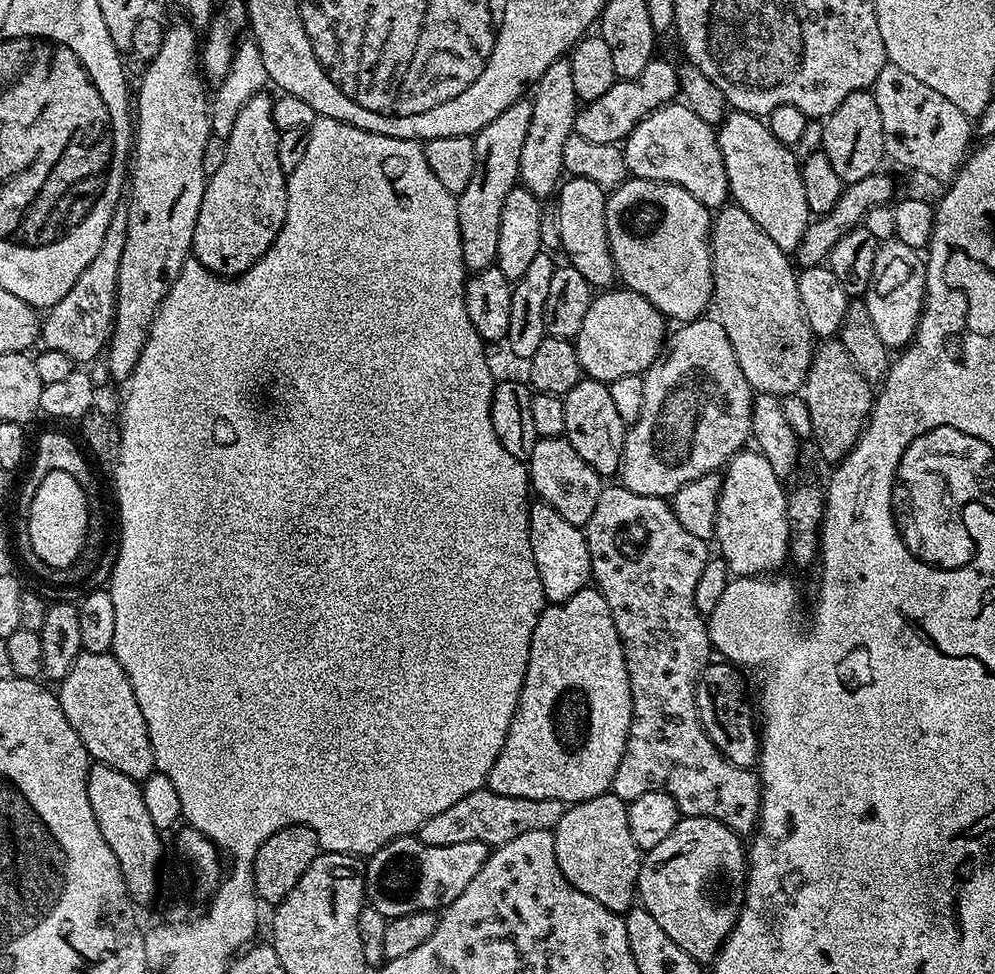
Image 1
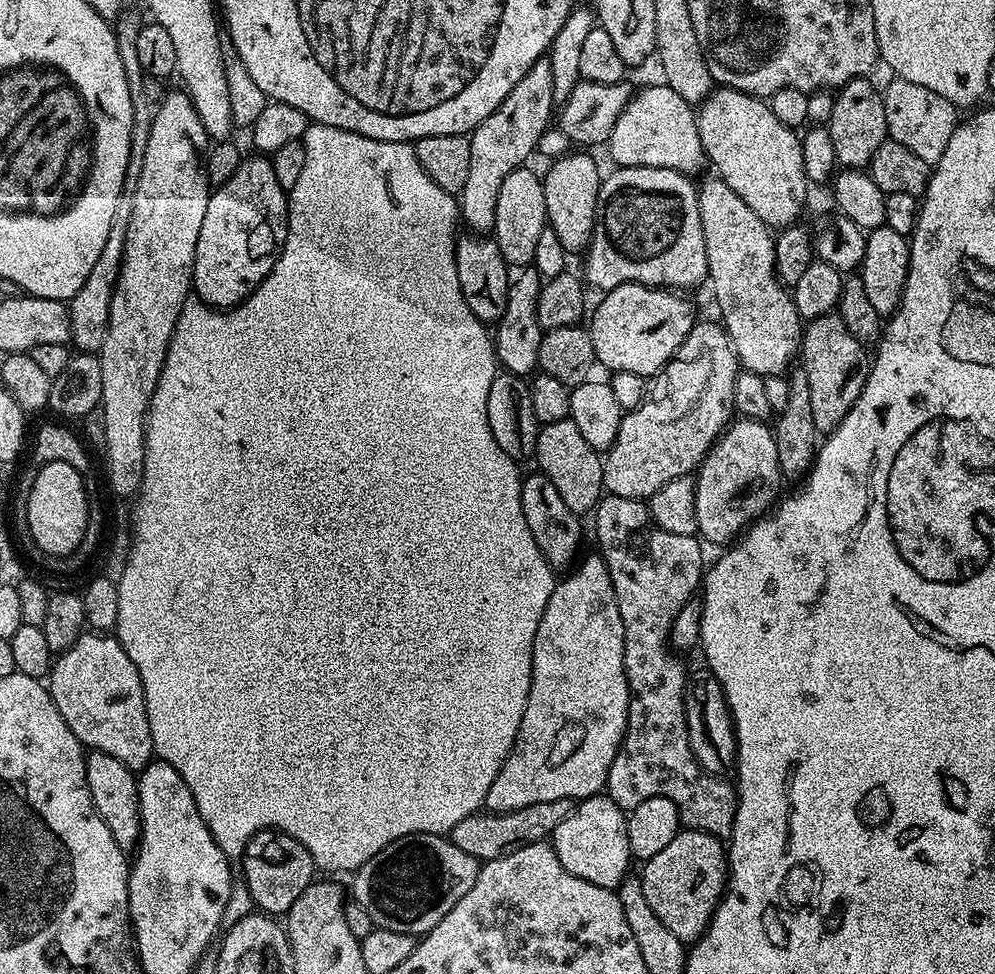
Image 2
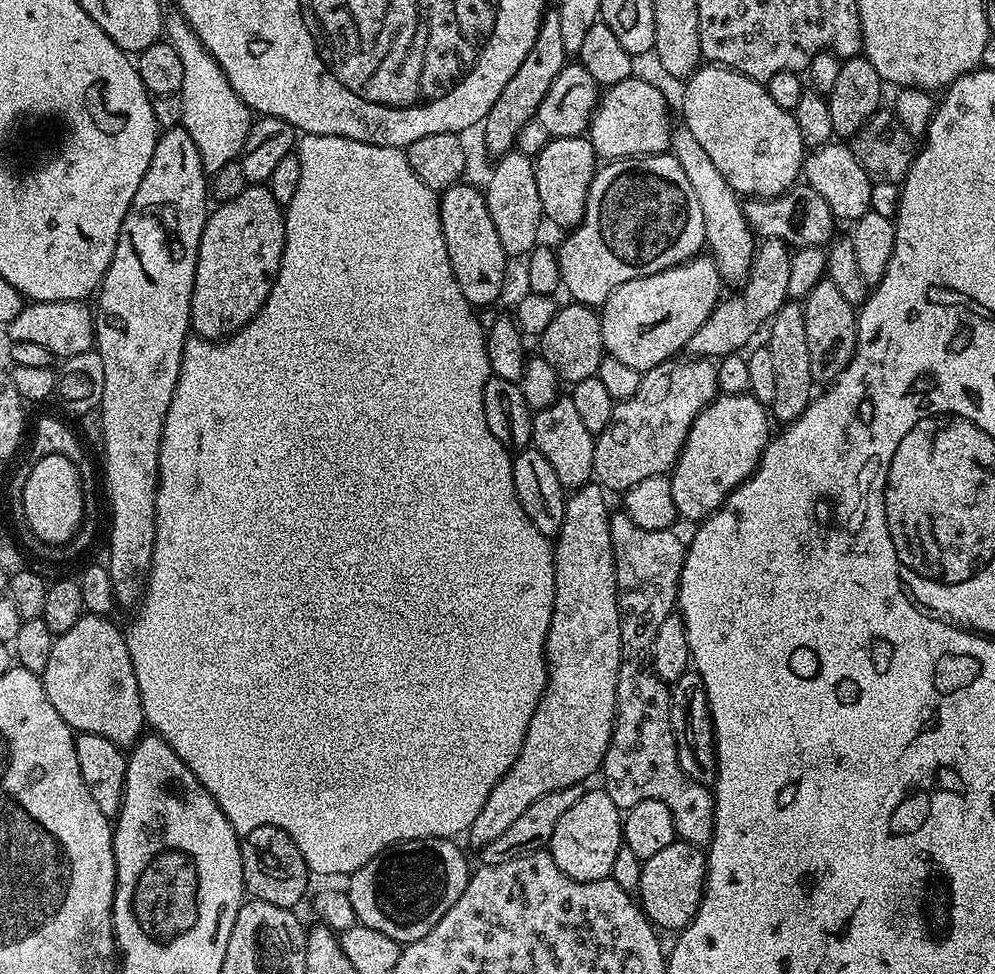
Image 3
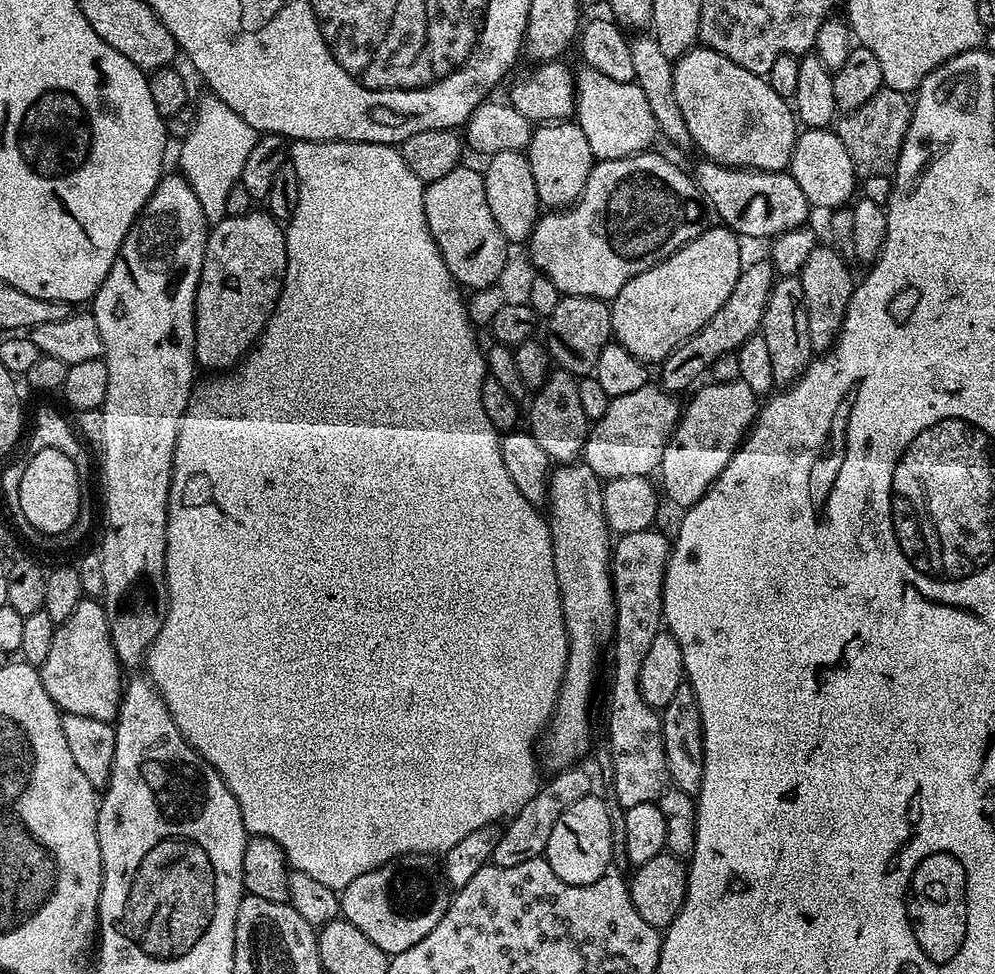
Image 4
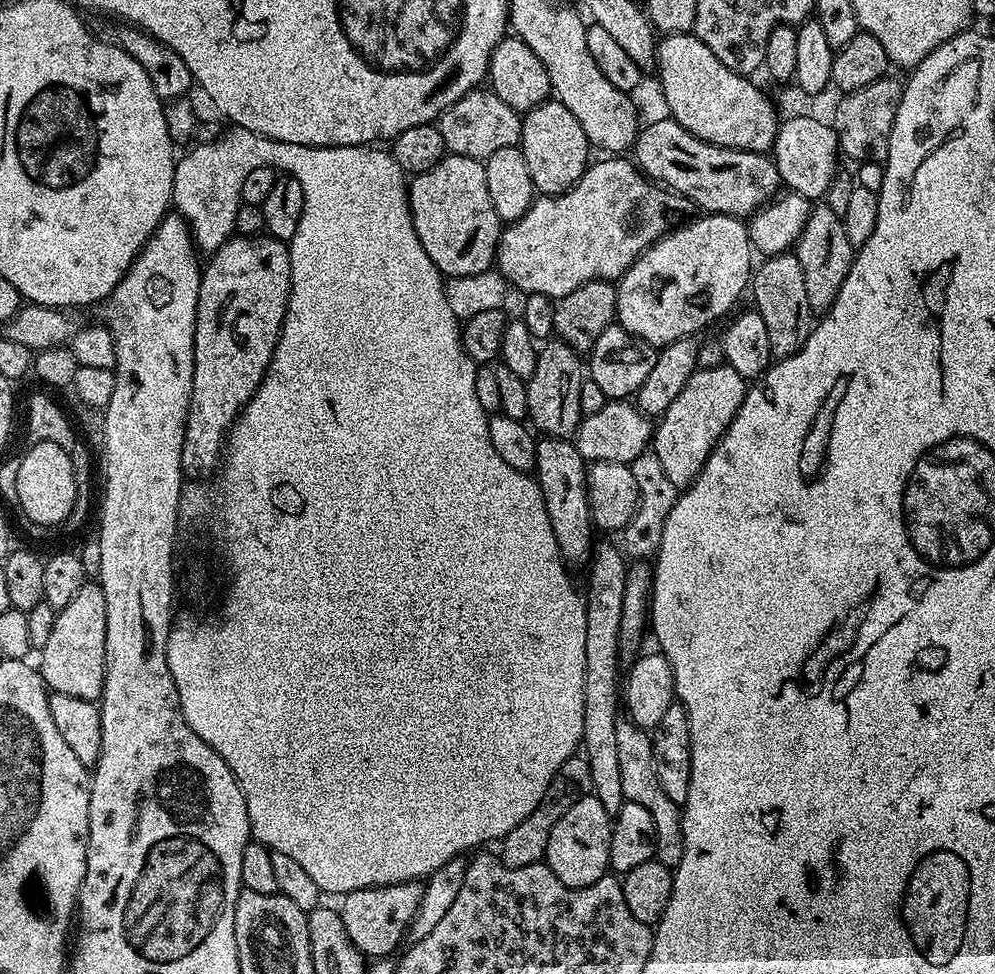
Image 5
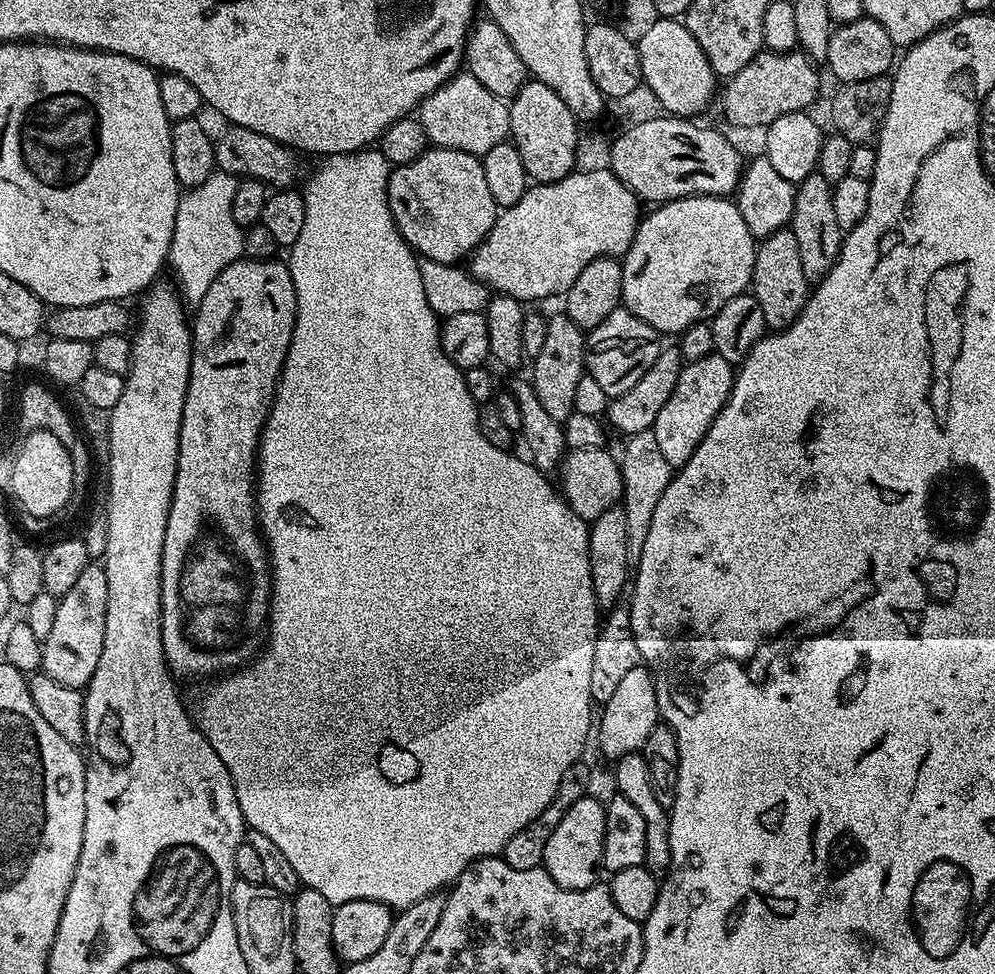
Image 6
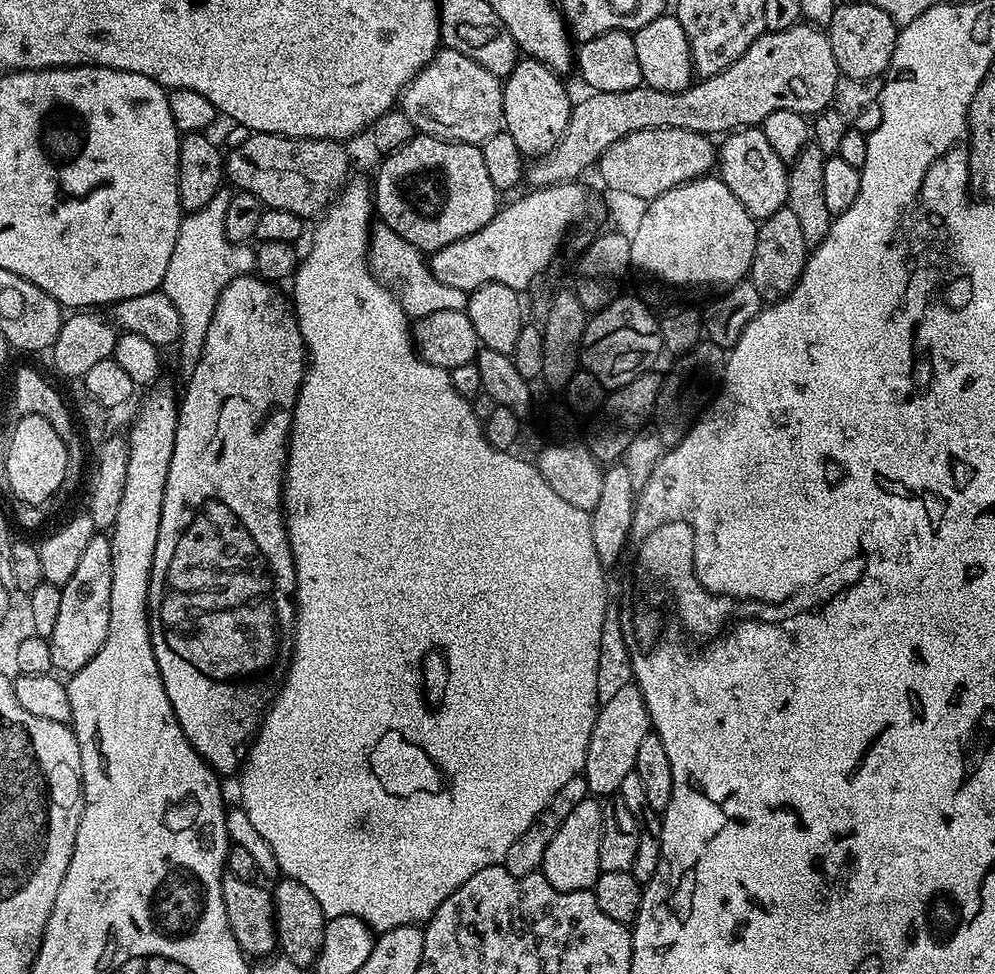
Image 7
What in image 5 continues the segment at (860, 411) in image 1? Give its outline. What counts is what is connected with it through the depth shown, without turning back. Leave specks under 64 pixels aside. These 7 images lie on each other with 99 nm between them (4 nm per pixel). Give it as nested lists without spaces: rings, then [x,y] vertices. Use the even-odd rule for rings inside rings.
[[[823,202],[813,207],[810,218],[806,218],[806,226],[796,243],[794,254],[798,262],[802,262],[802,278],[806,282],[806,298],[810,302],[813,313],[824,314],[831,308],[834,298],[838,298],[838,290],[842,290],[842,282],[846,282],[846,274],[850,274],[850,266],[854,255],[854,245],[846,238],[844,221],[830,206]]]

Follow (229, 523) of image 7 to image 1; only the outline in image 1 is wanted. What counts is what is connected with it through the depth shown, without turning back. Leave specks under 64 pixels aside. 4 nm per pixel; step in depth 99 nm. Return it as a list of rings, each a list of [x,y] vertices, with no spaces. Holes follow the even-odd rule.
[[[260,91],[242,106],[227,138],[226,159],[217,173],[207,177],[202,206],[198,206],[192,252],[196,260],[217,276],[231,278],[250,270],[250,266],[254,266],[254,262],[261,260],[266,250],[272,248],[272,243],[278,238],[278,230],[282,230],[286,222],[289,177],[282,170],[282,166],[278,166],[278,138],[281,131],[274,122],[273,97],[267,94],[267,91]]]

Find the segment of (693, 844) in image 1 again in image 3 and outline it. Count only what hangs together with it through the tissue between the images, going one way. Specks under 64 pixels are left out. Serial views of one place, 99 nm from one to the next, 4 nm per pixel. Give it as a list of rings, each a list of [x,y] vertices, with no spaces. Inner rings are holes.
[[[677,839],[666,846],[666,850],[654,854],[654,858],[643,861],[638,903],[657,929],[685,928],[696,917],[707,878],[708,862],[705,853],[688,841]]]

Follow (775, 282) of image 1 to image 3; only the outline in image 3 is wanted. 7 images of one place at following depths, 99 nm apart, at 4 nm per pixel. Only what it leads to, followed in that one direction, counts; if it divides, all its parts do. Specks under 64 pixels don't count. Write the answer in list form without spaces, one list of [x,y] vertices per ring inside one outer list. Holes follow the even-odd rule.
[[[683,126],[673,127],[671,155],[676,157],[678,166],[686,173],[690,186],[698,197],[698,206],[702,206],[704,219],[704,243],[707,251],[714,257],[721,281],[728,280],[735,286],[743,285],[748,279],[748,272],[752,269],[753,257],[758,247],[757,237],[748,227],[744,217],[744,204],[741,197],[732,191],[730,182],[722,178],[718,166],[706,155],[706,149],[690,134],[690,130]]]

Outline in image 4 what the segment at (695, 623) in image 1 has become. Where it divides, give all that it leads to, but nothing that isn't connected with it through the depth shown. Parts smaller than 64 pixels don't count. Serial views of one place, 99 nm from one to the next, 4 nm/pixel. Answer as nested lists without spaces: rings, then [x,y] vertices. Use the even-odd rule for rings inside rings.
[[[647,528],[634,534],[620,536],[612,549],[612,593],[616,599],[616,626],[610,641],[612,648],[612,693],[608,696],[608,745],[612,768],[612,788],[614,799],[621,807],[629,808],[639,804],[656,804],[662,810],[662,818],[666,818],[666,848],[673,856],[690,858],[694,854],[696,841],[696,802],[687,796],[670,778],[670,770],[666,762],[666,750],[660,725],[661,713],[650,707],[640,693],[639,675],[642,662],[649,653],[654,636],[662,631],[664,618],[664,575],[668,565],[670,551],[669,537],[659,530]]]

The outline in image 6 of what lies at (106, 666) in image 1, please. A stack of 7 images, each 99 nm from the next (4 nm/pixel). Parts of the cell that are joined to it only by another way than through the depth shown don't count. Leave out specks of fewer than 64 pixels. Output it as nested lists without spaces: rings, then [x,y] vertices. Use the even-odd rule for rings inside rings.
[[[90,562],[77,579],[73,588],[58,600],[58,614],[54,614],[54,627],[42,641],[40,668],[43,675],[54,678],[71,688],[87,689],[98,658],[102,658],[102,642],[106,634],[106,606],[110,586],[106,586],[103,563]]]

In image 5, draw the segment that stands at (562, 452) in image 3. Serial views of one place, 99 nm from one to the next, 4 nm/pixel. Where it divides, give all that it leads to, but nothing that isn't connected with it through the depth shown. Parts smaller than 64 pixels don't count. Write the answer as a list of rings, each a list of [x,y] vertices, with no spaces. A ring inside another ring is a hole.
[[[559,338],[549,339],[539,349],[538,366],[534,366],[534,374],[526,382],[526,399],[530,402],[528,420],[537,433],[561,438],[575,437],[576,427],[582,419],[580,395],[582,382],[586,379],[585,368],[581,353],[577,352],[573,345],[566,344]]]

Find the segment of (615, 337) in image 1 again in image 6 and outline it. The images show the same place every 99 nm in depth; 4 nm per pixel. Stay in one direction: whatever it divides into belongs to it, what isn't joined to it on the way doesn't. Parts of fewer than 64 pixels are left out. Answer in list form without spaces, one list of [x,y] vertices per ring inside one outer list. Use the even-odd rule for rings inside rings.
[[[684,196],[680,200],[669,200],[667,204],[653,207],[651,211],[649,216],[647,213],[641,219],[638,230],[634,234],[634,242],[622,257],[624,265],[622,270],[622,304],[623,307],[630,310],[630,314],[634,314],[638,318],[642,318],[642,322],[654,326],[656,332],[679,334],[685,332],[690,326],[711,321],[714,313],[722,310],[722,306],[726,306],[726,302],[730,302],[730,298],[741,295],[751,285],[757,241],[750,234],[746,222],[742,222],[742,214],[736,209],[735,203],[723,196]]]

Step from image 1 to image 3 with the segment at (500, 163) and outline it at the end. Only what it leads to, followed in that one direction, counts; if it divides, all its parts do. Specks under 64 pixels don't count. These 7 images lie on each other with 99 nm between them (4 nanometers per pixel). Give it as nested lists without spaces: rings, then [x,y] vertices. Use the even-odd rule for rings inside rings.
[[[559,11],[545,12],[544,20],[540,23],[538,30],[538,38],[534,38],[534,46],[530,46],[530,54],[526,54],[522,66],[518,66],[514,78],[506,82],[506,90],[498,94],[498,102],[490,106],[488,117],[482,121],[484,144],[493,152],[493,157],[499,158],[517,147],[519,132],[527,123],[536,119],[536,111],[542,106],[542,100],[546,98],[546,90],[554,86],[554,78],[558,78],[558,74],[569,59],[570,53],[566,50],[566,45],[562,43],[559,18]]]

